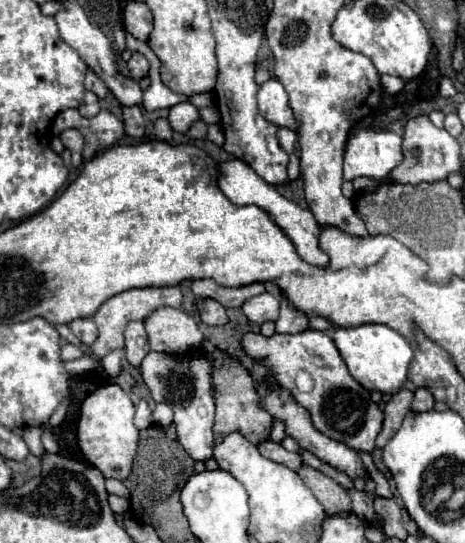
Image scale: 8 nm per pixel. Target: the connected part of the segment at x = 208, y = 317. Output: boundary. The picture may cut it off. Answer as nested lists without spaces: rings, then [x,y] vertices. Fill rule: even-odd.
[[[198,300],[196,304],[198,304],[198,310],[200,310],[200,318],[206,324],[210,324],[210,326],[228,324],[228,314],[216,300]]]

